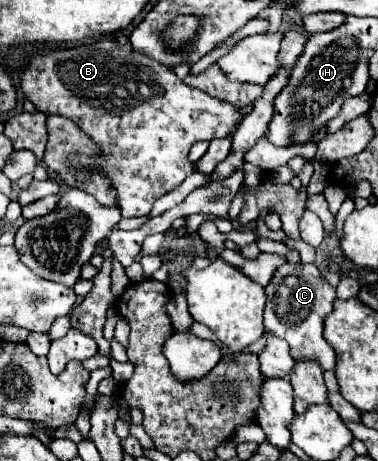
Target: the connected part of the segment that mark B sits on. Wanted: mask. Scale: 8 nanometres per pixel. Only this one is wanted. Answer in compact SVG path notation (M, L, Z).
M102 38L78 44L74 48L36 52L30 56L28 66L18 76L24 96L34 102L38 112L70 118L86 134L90 134L94 142L100 144L104 158L98 160L96 166L118 190L118 208L124 218L146 216L160 196L180 186L184 178L194 172L194 164L188 160L188 152L194 142L224 138L240 118L240 110L234 110L234 106L228 102L186 86L174 74L174 70L150 56L134 52L128 38Z

